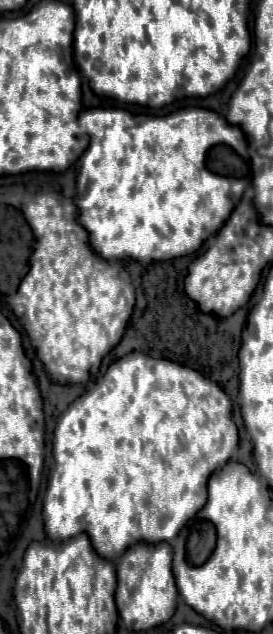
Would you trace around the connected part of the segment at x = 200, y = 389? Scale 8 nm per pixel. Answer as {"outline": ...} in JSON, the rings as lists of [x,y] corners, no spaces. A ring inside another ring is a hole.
{"outline":[[[131,352],[125,358],[115,360],[107,368],[107,372],[97,379],[94,386],[77,398],[61,414],[61,418],[55,426],[53,458],[55,458],[57,466],[49,476],[49,486],[47,486],[47,494],[45,494],[45,502],[43,502],[45,532],[49,538],[65,540],[65,538],[71,538],[85,530],[85,532],[89,532],[95,550],[105,558],[119,556],[125,552],[127,546],[137,544],[137,542],[149,542],[149,544],[167,542],[177,536],[177,532],[185,526],[185,522],[189,518],[193,518],[197,514],[197,510],[201,510],[201,506],[205,504],[205,498],[207,498],[209,476],[233,456],[233,452],[237,450],[237,444],[239,444],[239,432],[237,432],[235,422],[231,420],[231,400],[229,400],[229,394],[219,384],[211,382],[201,372],[181,366],[177,362],[171,362],[165,358],[151,358],[141,352]]]}

